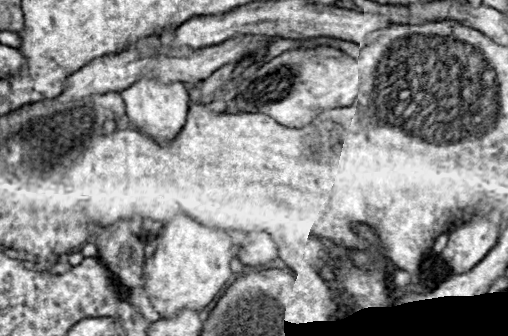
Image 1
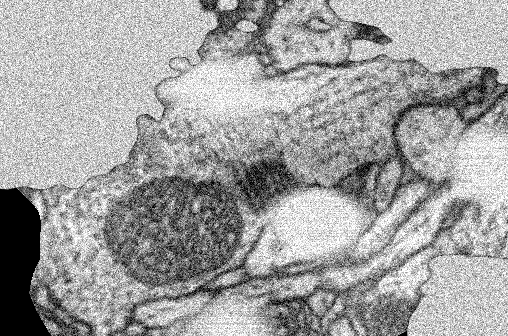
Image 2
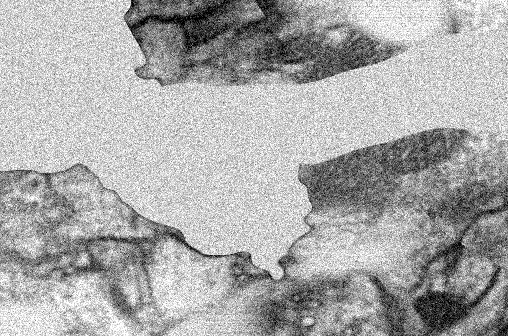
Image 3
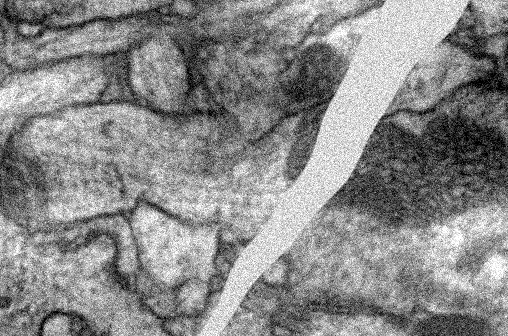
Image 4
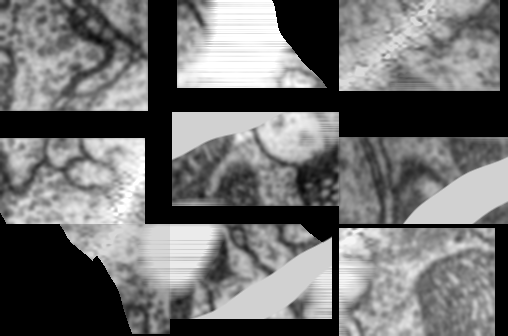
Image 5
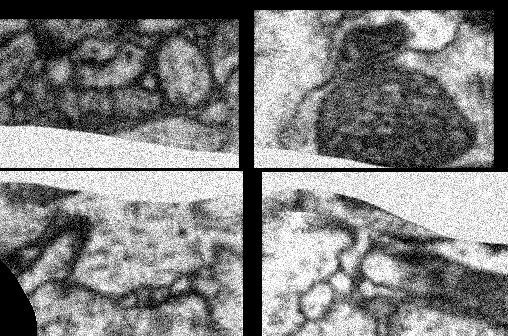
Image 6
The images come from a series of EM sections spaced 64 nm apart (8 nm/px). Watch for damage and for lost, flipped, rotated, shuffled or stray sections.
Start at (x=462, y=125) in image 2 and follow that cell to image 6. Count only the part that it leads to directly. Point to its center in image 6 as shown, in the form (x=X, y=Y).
(x=184, y=73)

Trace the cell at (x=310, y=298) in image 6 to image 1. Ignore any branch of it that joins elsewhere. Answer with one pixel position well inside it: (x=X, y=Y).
(x=187, y=328)

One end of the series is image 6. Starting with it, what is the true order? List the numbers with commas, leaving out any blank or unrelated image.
6, 5, 4, 3, 2, 1

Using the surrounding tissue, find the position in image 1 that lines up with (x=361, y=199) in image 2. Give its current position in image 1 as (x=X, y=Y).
(x=242, y=86)

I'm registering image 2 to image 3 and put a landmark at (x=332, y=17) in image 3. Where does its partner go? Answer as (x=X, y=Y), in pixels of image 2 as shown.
(x=257, y=251)

